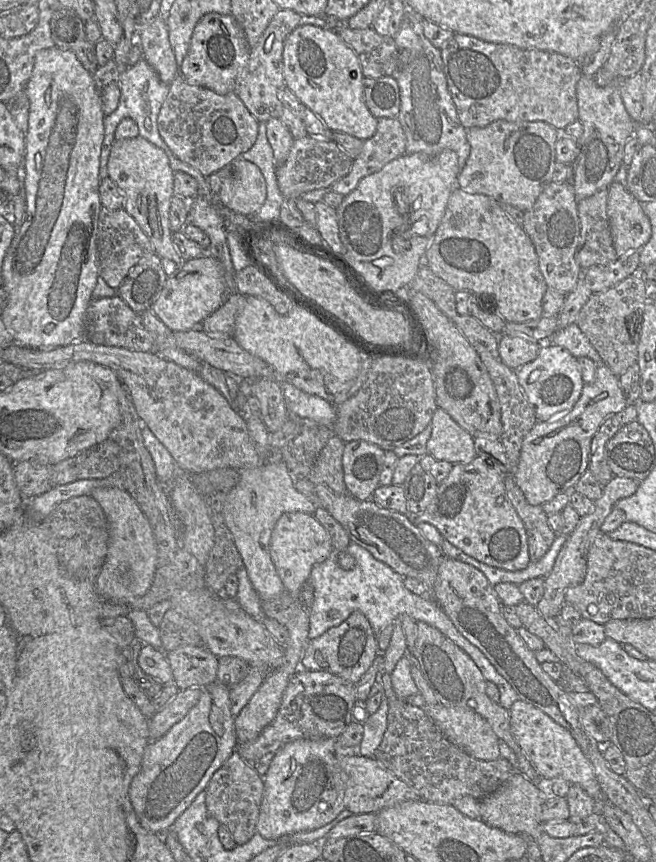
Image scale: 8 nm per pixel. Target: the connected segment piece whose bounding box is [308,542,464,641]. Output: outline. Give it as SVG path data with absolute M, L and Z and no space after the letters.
M351 542L345 550L355 558L355 565L350 570L342 569L337 561L339 550L333 549L329 557L321 563L315 564L312 568L308 582L313 587L314 599L308 609L309 614L309 640L317 638L325 633L328 629L338 626L354 611L360 611L368 619L374 634L378 637L380 632L389 624L399 620L398 618L406 614L415 621L426 622L435 627L451 641L456 641L458 637L464 637L453 622L448 618L438 603L429 596L418 596L412 593L404 586L403 577L395 572L385 563L375 559L373 555L364 547Z

